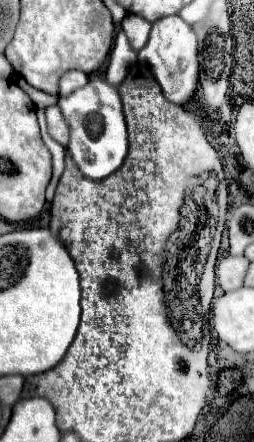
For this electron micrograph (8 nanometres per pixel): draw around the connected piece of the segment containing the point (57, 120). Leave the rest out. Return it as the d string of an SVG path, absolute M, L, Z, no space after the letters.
M49 106L45 110L47 116L47 130L53 140L57 140L61 146L67 144L67 122L63 120L63 114L59 112L57 106Z

